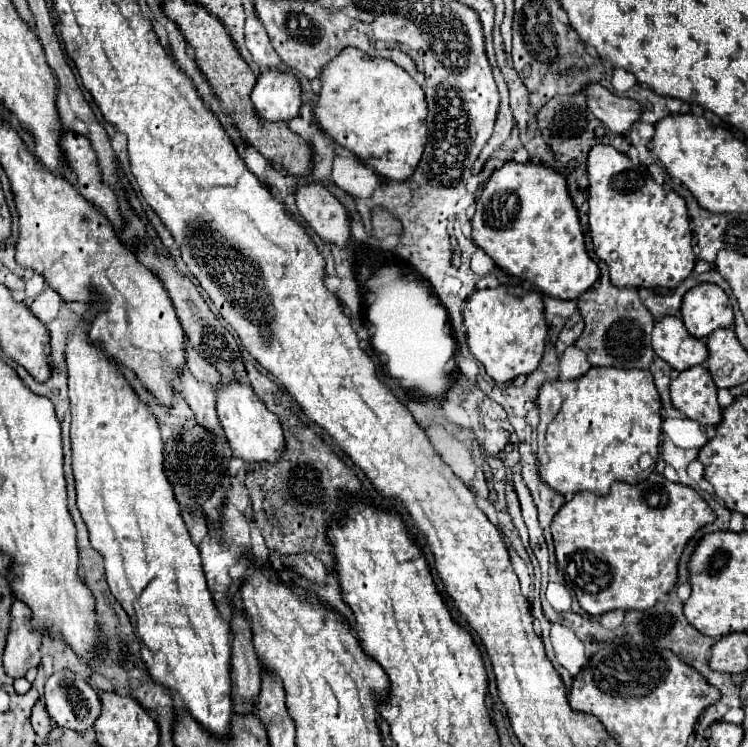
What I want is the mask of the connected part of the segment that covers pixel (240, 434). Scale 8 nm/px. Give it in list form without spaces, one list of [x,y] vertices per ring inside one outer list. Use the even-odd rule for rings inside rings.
[[[222,381],[216,389],[216,411],[224,435],[236,457],[242,457],[248,465],[254,463],[276,463],[284,451],[284,437],[280,429],[280,421],[274,413],[266,409],[266,405],[256,397],[248,381]]]

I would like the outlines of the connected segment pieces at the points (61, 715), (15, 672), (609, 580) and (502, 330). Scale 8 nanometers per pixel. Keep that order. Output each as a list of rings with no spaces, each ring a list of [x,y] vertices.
[[[64,669],[48,677],[44,687],[46,711],[62,729],[90,731],[100,713],[98,693],[76,673]]]
[[[22,601],[12,603],[12,625],[8,635],[8,645],[4,651],[4,669],[16,679],[24,677],[30,667],[40,665],[40,641],[42,633],[32,627],[32,615]]]
[[[652,473],[638,485],[614,483],[608,495],[580,491],[552,519],[558,571],[564,577],[564,585],[574,591],[582,609],[590,615],[604,615],[612,609],[644,611],[654,607],[658,597],[676,585],[678,561],[686,543],[714,519],[714,511],[694,489],[682,483],[672,483],[658,473]]]
[[[498,285],[496,289],[474,291],[466,301],[464,325],[468,329],[466,341],[472,355],[496,383],[514,381],[518,375],[530,375],[540,365],[548,335],[540,293],[524,291],[520,285]]]

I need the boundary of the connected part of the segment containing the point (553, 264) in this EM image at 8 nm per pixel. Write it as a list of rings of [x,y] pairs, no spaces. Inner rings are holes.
[[[506,161],[500,169],[492,173],[488,183],[484,185],[476,201],[472,227],[474,227],[472,241],[482,251],[486,251],[498,267],[506,269],[514,277],[530,281],[550,297],[578,299],[598,279],[598,265],[588,257],[584,235],[578,221],[578,211],[566,187],[566,177],[554,171],[552,167],[546,167],[542,163],[532,163],[532,161],[526,161],[526,163]]]

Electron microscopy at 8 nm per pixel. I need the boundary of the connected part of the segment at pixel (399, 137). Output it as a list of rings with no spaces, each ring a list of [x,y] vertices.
[[[356,47],[344,49],[322,71],[322,91],[316,103],[316,119],[326,135],[338,145],[362,157],[378,175],[406,181],[428,143],[426,95],[424,89],[396,63],[362,53]]]

